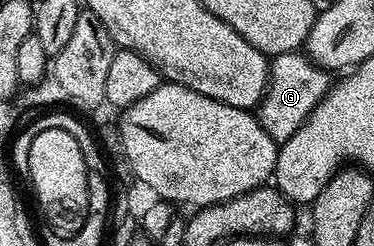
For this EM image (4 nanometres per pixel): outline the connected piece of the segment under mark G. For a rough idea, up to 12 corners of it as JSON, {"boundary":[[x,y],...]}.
{"boundary":[[301,51],[270,60],[260,126],[281,146],[316,110],[331,73]]}

